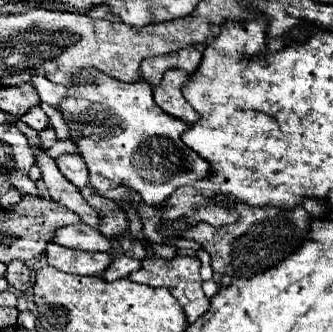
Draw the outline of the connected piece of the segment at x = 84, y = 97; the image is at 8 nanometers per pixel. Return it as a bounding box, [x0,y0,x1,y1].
[54,68,210,206]

